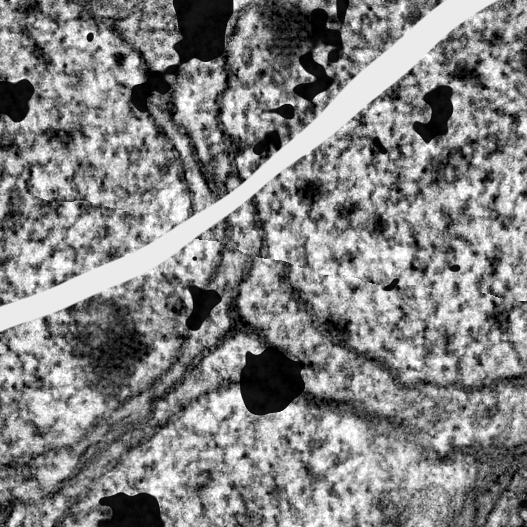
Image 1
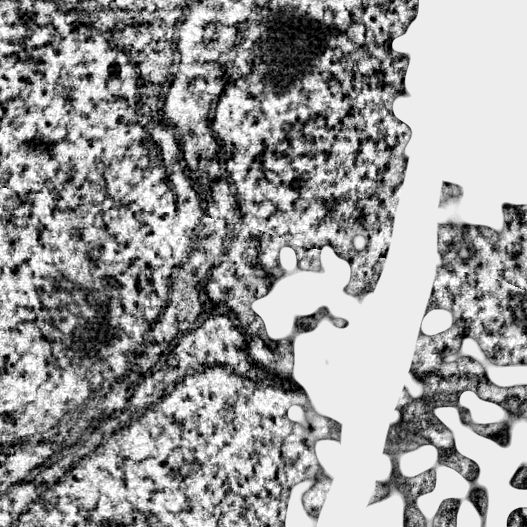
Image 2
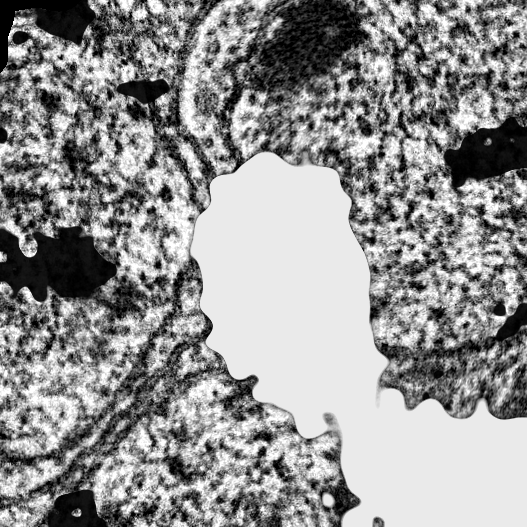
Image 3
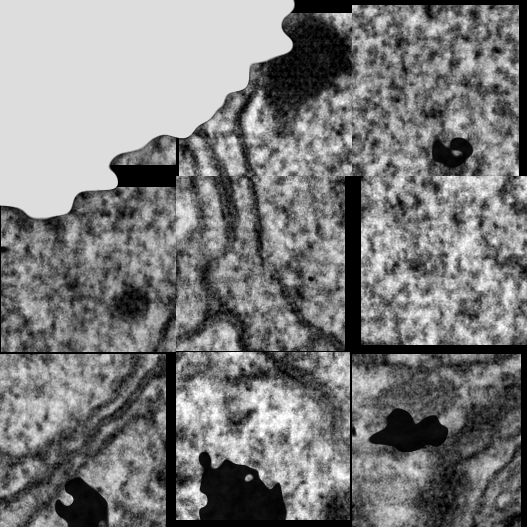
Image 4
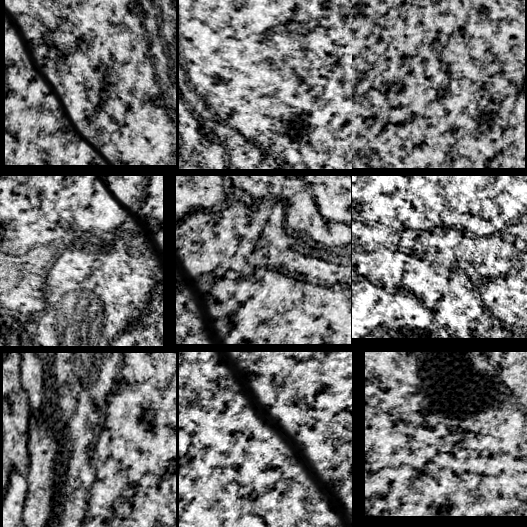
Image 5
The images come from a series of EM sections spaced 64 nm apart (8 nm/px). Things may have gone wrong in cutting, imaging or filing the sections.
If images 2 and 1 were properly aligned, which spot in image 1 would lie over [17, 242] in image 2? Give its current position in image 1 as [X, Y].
[42, 240]

